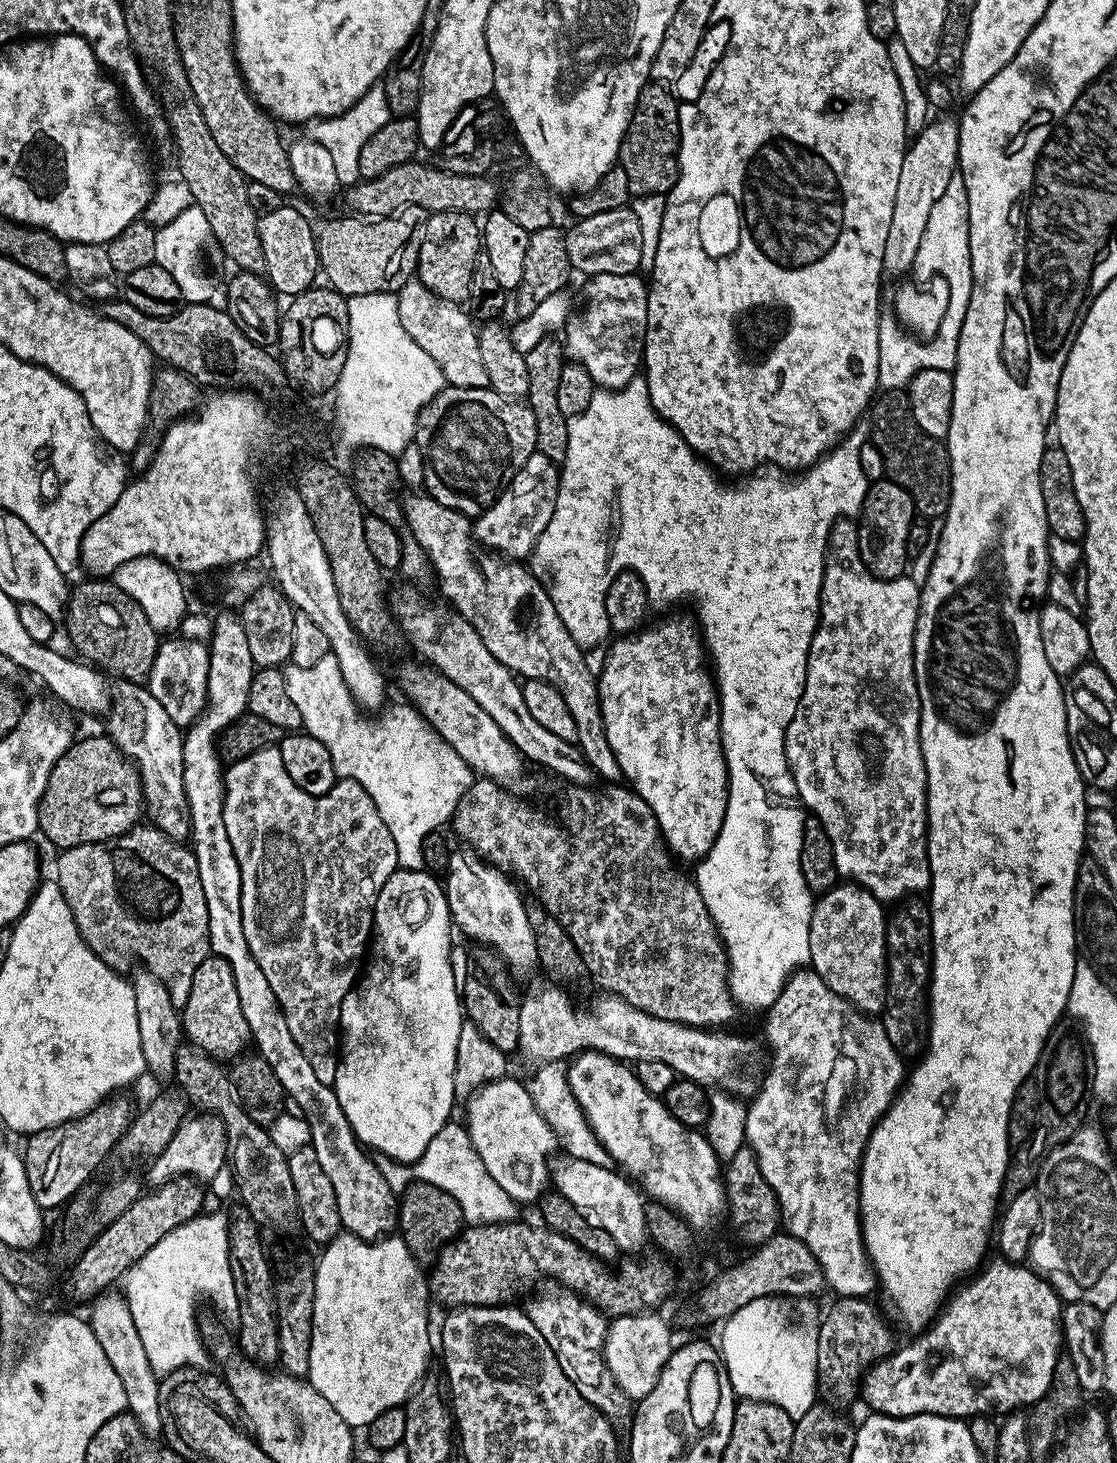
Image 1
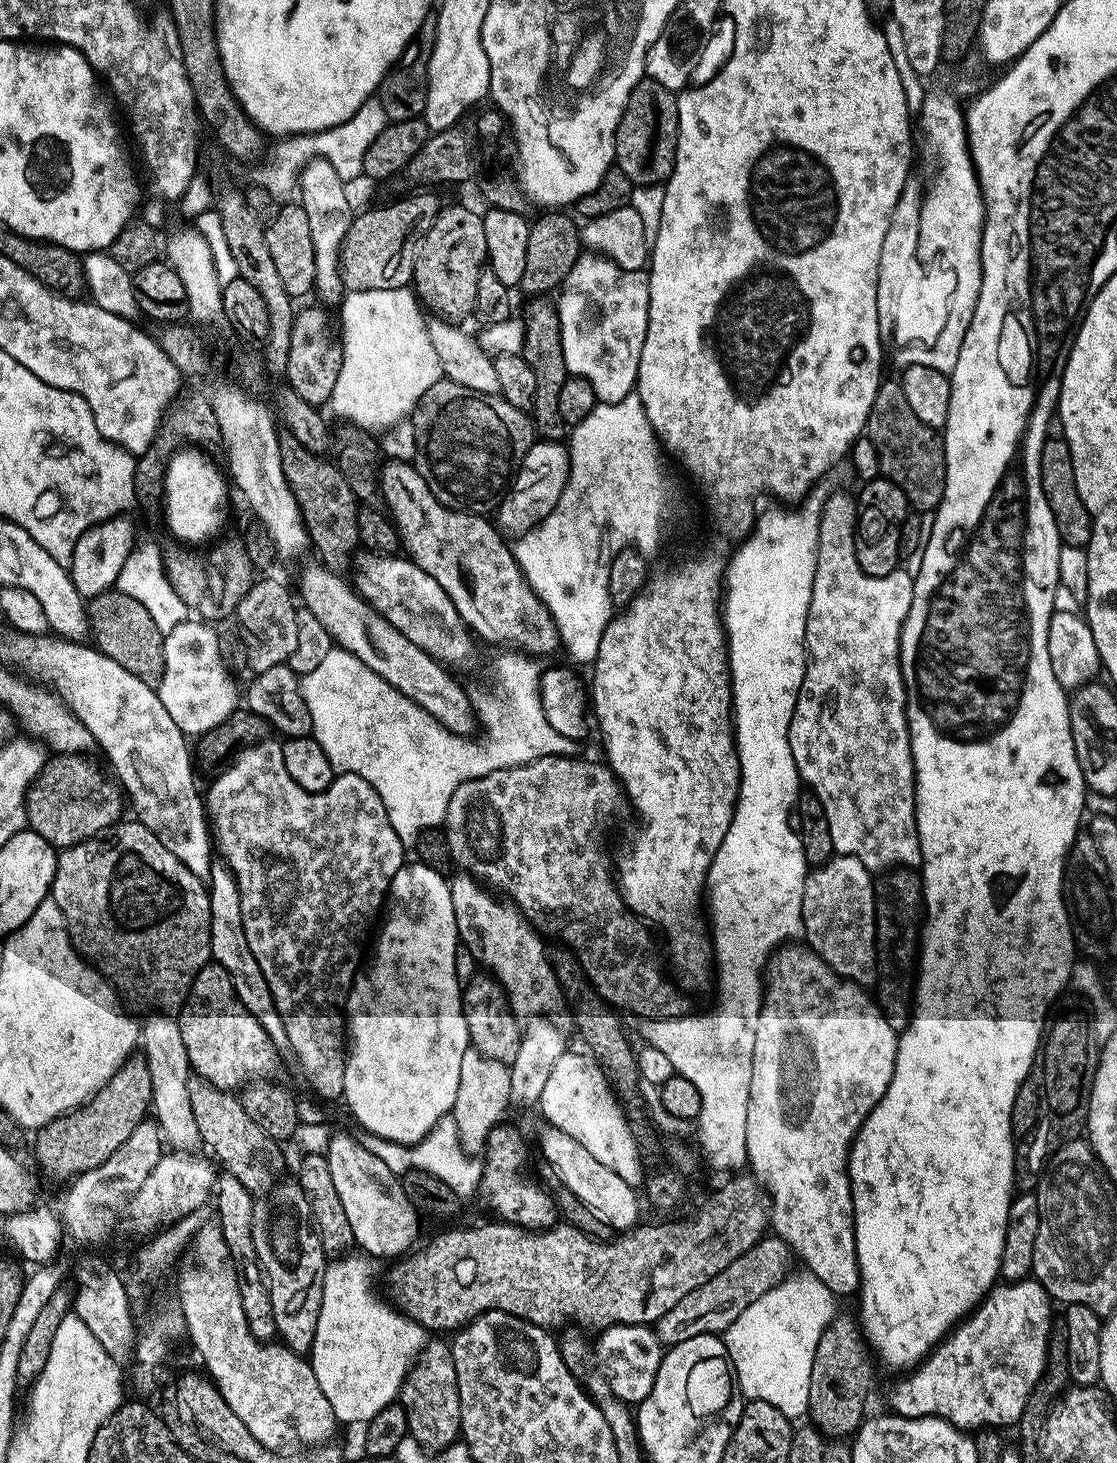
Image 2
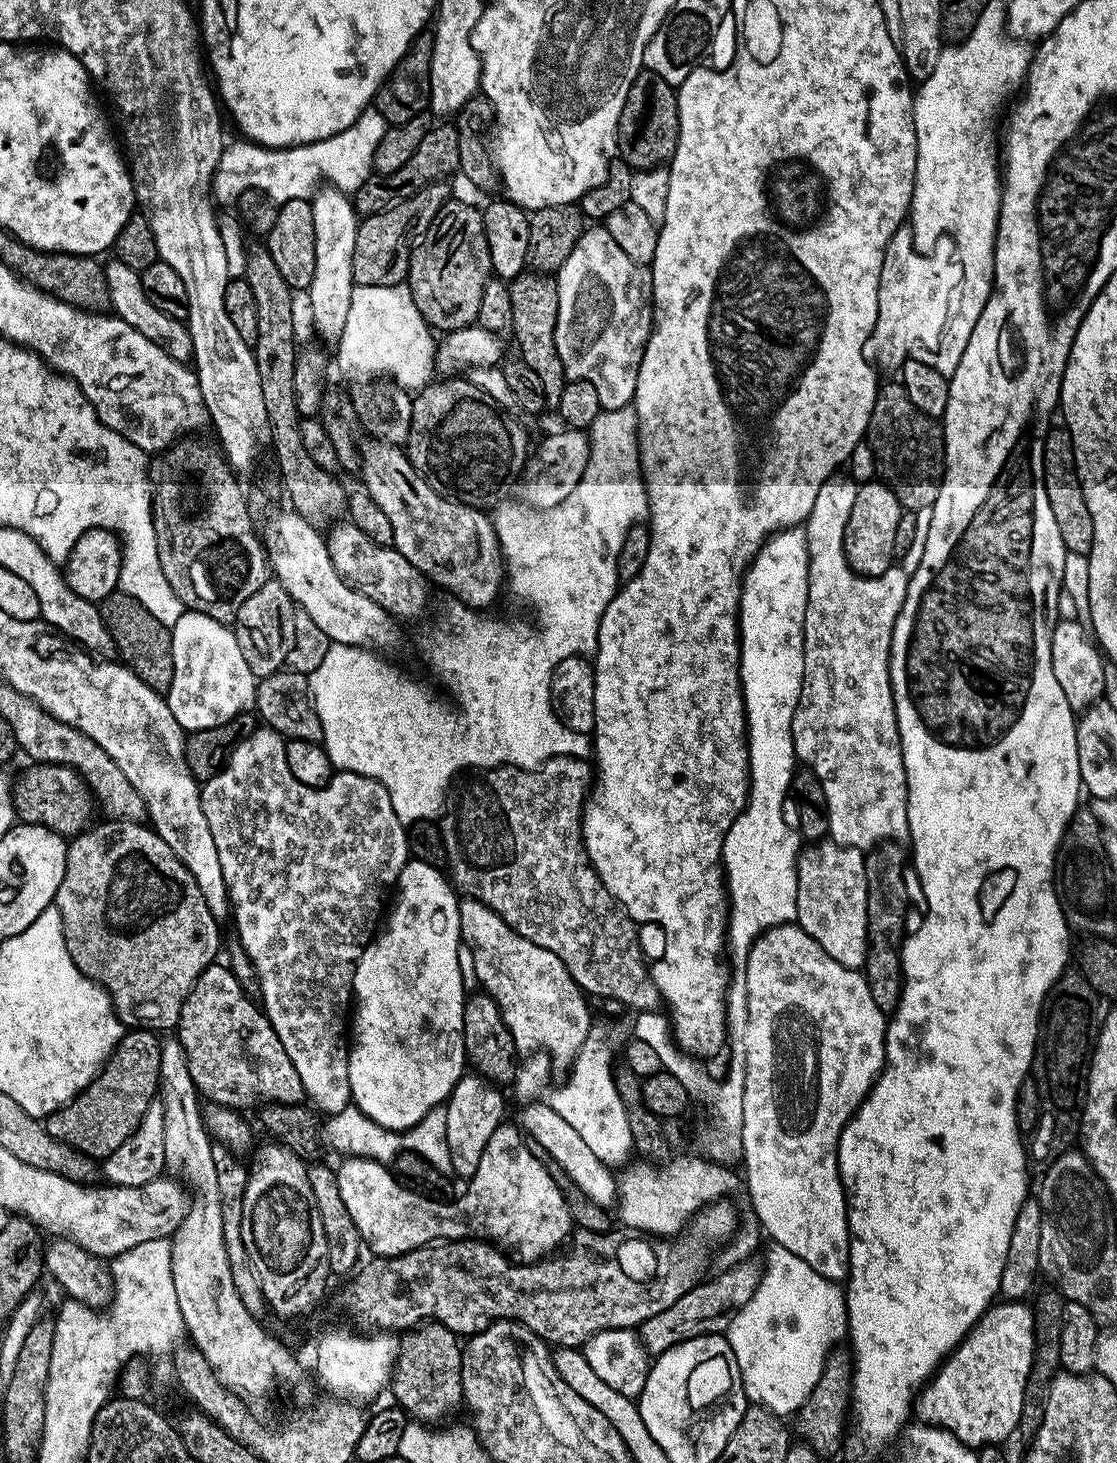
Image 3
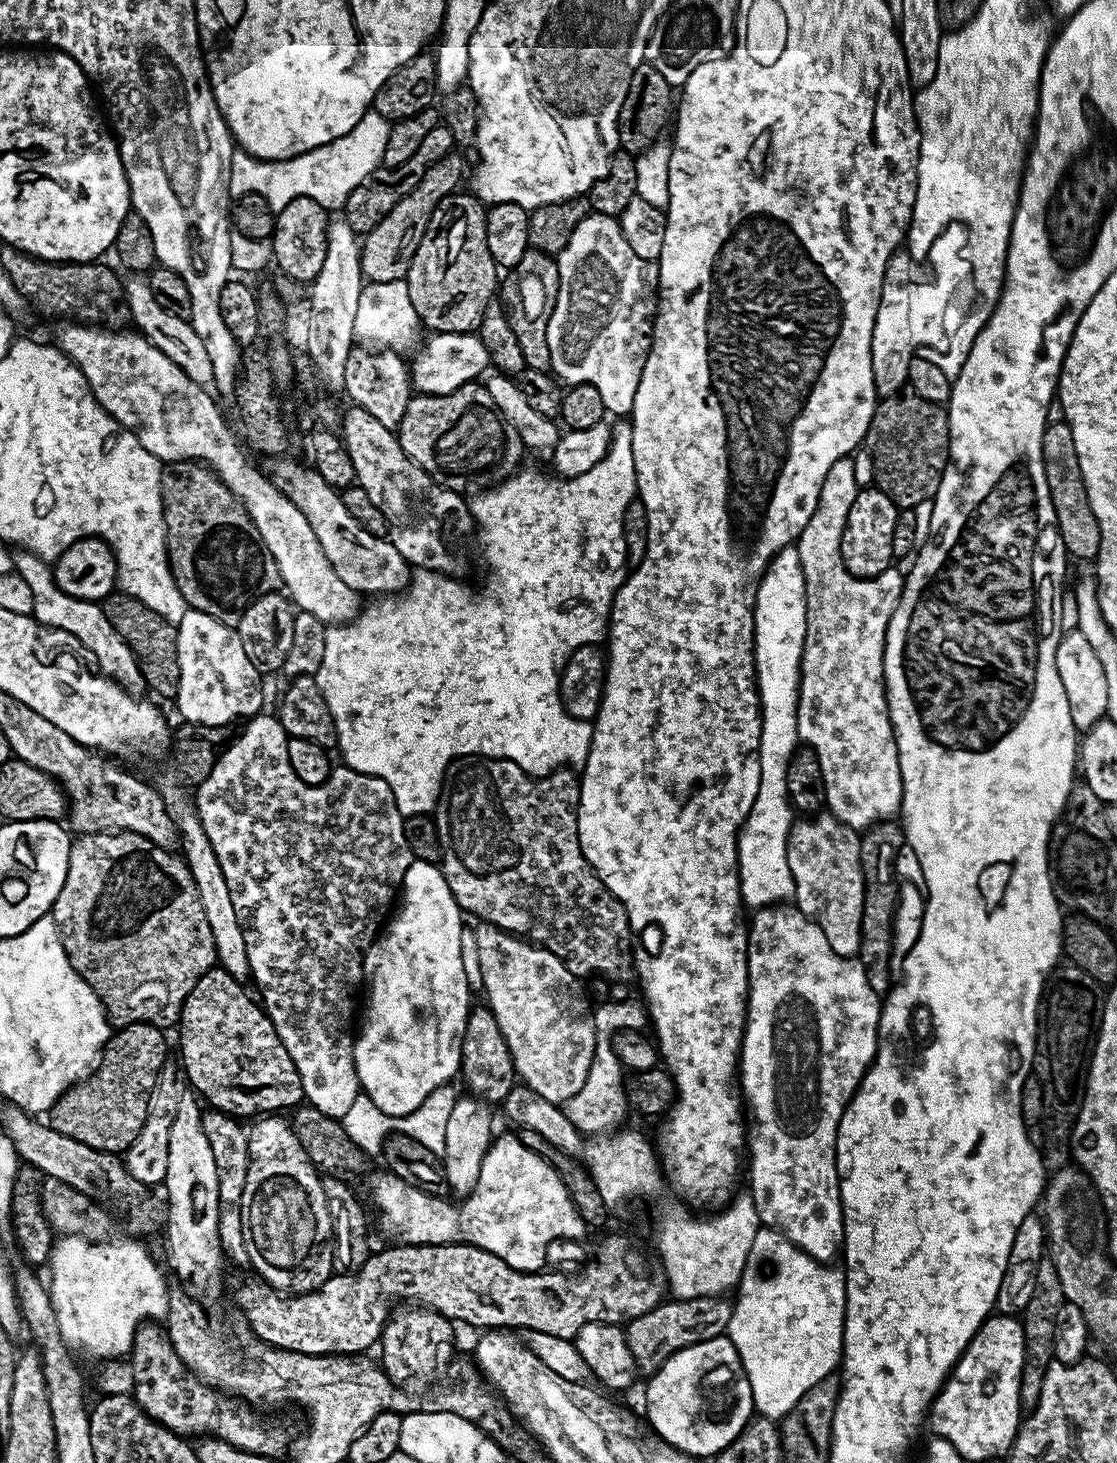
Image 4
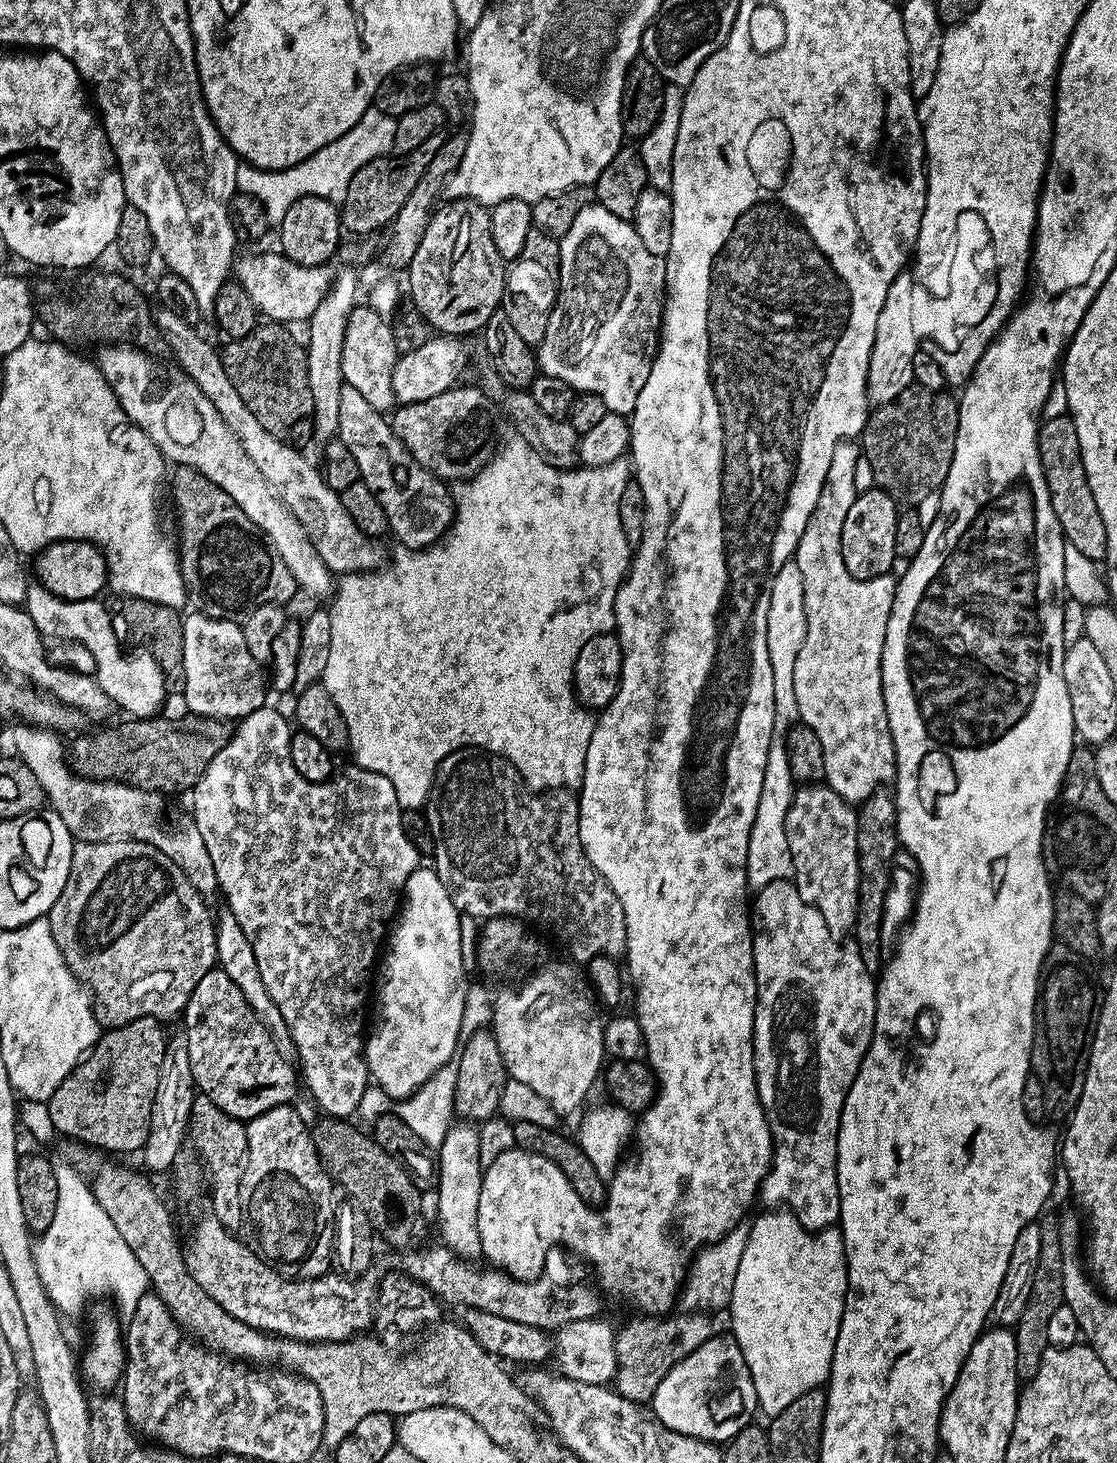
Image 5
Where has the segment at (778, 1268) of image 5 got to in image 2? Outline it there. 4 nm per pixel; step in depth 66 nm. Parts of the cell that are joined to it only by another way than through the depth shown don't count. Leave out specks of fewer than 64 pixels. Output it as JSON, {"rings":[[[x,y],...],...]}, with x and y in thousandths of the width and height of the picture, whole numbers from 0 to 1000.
{"rings":[[[722,868],[710,869],[703,872],[699,878],[695,878],[679,890],[671,890],[661,901],[647,911],[646,915],[652,921],[652,928],[655,929],[655,937],[659,938],[659,944],[662,948],[662,954],[670,957],[689,958],[700,967],[706,969],[720,968],[723,964],[725,956],[725,939],[729,934],[729,923],[732,923],[732,917],[743,906],[743,904],[749,900],[750,887],[740,879]]]}

